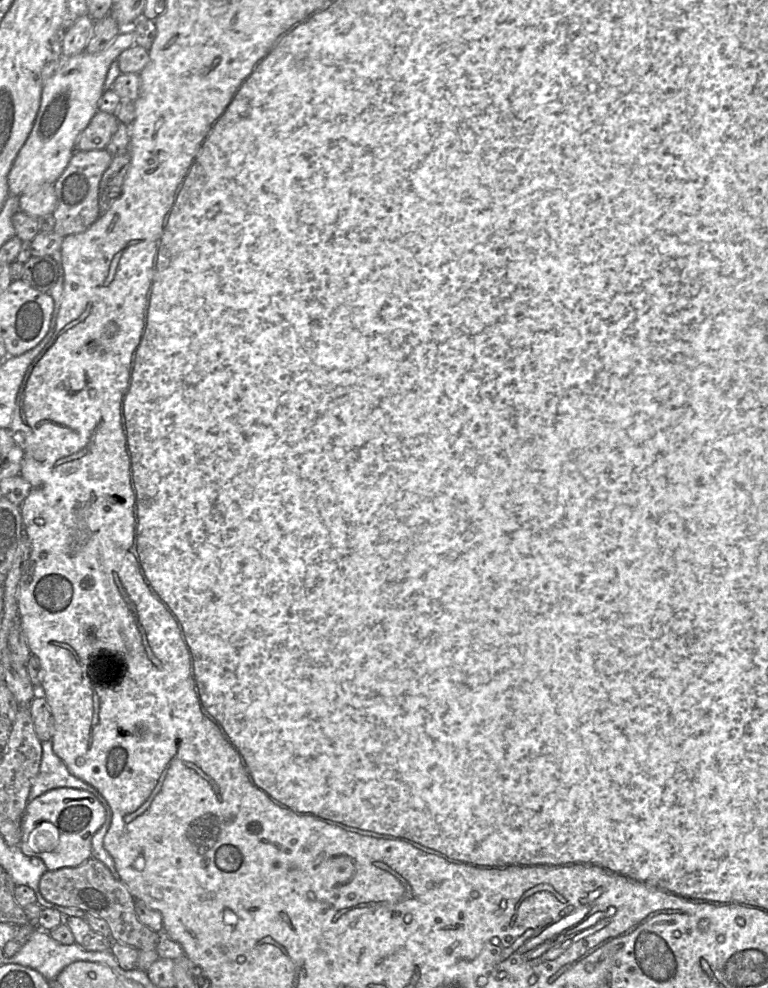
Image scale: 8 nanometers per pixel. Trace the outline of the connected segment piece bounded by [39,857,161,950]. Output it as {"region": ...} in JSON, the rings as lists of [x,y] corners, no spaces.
{"region":[[[90,857],[77,867],[47,871],[40,879],[39,891],[44,899],[53,904],[78,908],[105,920],[110,927],[112,941],[127,944],[137,950],[156,950],[161,933],[139,921],[134,907],[135,898],[101,861]]]}

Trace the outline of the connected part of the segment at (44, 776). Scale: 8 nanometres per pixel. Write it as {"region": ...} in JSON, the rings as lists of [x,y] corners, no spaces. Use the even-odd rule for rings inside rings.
{"region":[[[52,740],[43,741],[41,763],[38,774],[32,783],[28,801],[31,802],[47,791],[61,787],[83,789],[95,795],[101,803],[105,800],[97,789],[69,771],[65,763],[55,754]]]}

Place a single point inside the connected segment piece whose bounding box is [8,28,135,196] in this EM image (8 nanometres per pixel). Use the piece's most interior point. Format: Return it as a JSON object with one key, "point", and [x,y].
{"point":[70,97]}

